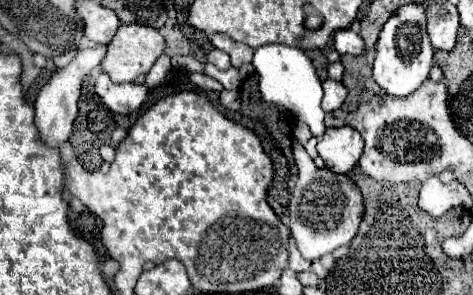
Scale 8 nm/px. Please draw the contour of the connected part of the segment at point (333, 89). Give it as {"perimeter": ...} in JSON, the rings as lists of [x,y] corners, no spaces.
{"perimeter":[[[324,80],[322,86],[324,86],[322,110],[324,110],[324,112],[334,112],[334,110],[338,110],[338,108],[344,104],[346,96],[348,96],[346,86],[344,86],[342,82],[336,82],[336,80]]]}

